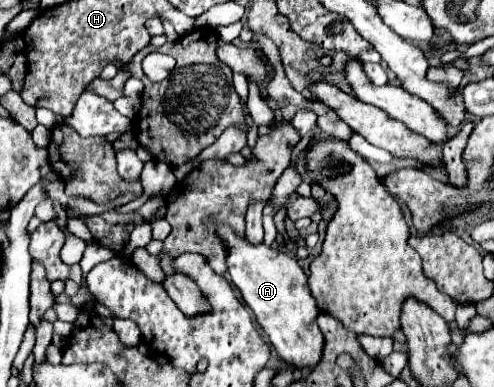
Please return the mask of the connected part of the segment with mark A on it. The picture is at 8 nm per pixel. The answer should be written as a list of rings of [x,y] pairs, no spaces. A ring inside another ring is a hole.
[[[218,225],[216,235],[226,247],[226,263],[232,283],[240,289],[242,299],[254,311],[256,321],[262,325],[264,333],[268,331],[268,339],[276,347],[278,355],[296,367],[316,367],[322,357],[324,335],[318,329],[316,317],[320,309],[316,307],[314,297],[310,295],[310,287],[306,275],[298,261],[274,247],[264,243],[250,243],[246,235],[234,233],[232,227]]]

